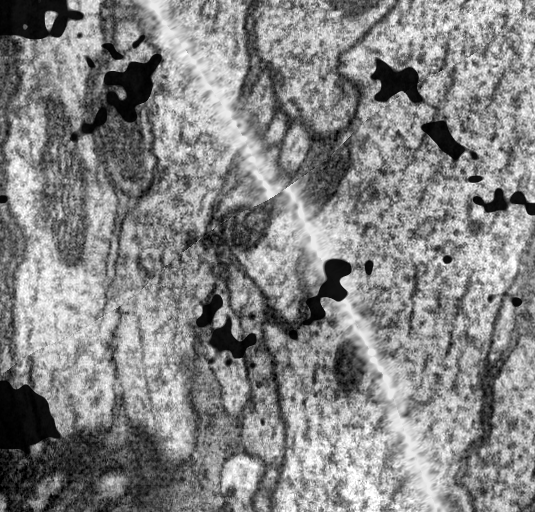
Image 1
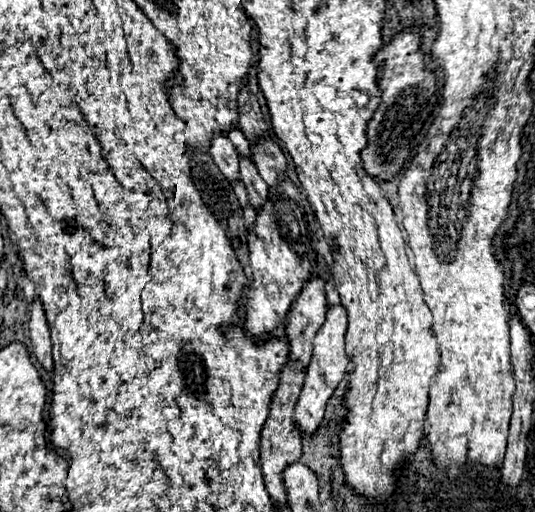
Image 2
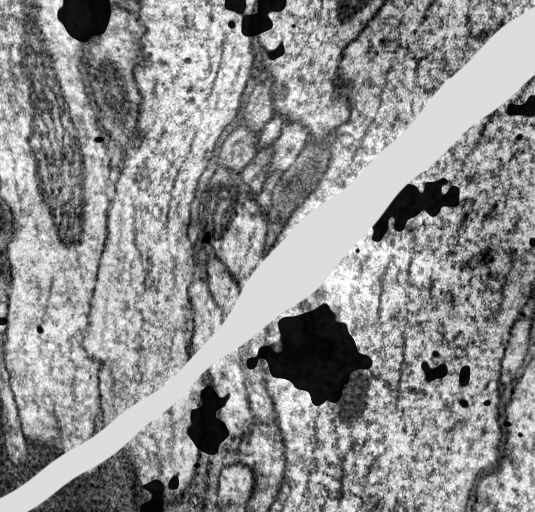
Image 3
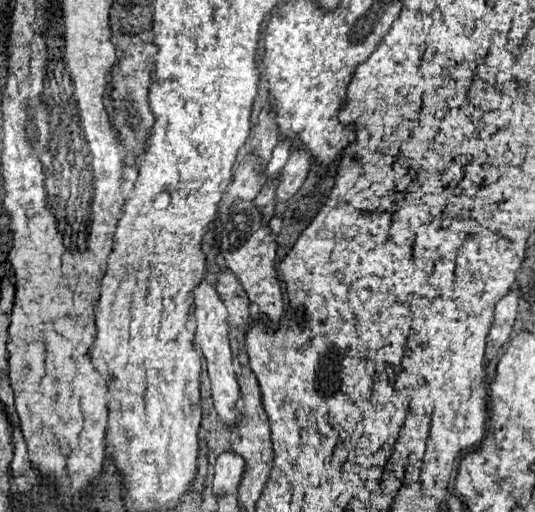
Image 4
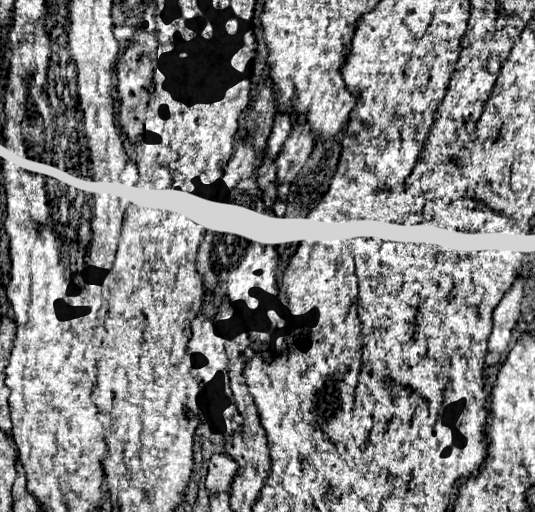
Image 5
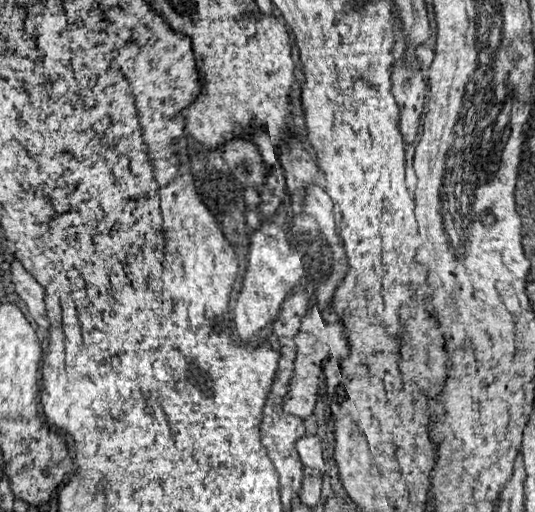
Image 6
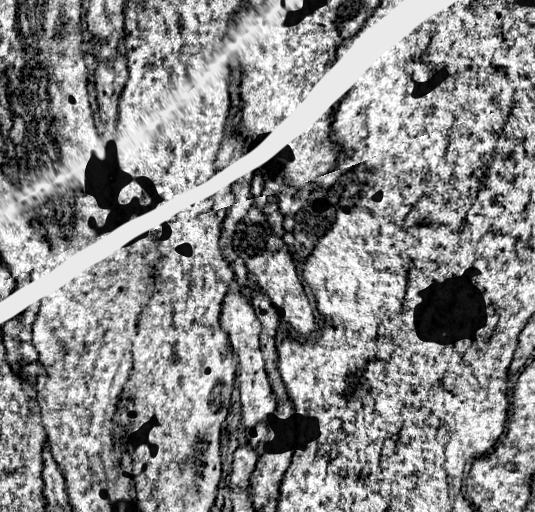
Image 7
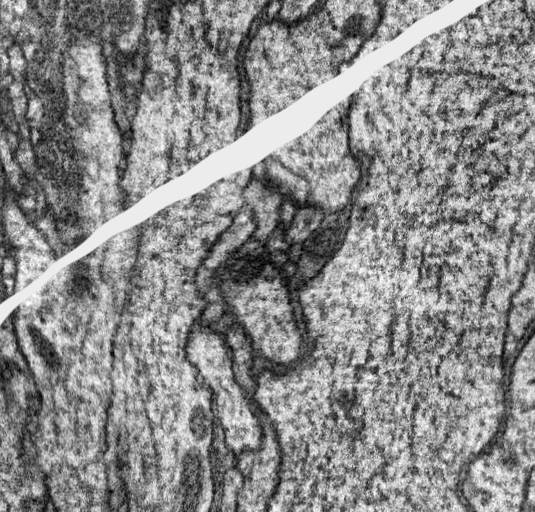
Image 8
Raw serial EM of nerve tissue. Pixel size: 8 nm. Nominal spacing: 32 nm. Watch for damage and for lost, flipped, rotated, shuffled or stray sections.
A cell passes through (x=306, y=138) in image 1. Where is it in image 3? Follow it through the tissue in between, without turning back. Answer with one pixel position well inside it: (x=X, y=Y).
(x=288, y=146)

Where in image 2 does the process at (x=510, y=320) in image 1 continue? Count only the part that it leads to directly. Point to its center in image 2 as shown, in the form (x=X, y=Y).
(x=39, y=338)

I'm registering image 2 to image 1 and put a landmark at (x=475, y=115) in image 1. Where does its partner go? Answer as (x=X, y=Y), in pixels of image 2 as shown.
(x=72, y=113)

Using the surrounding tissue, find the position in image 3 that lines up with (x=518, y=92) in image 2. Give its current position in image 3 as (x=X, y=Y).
(x=3, y=53)

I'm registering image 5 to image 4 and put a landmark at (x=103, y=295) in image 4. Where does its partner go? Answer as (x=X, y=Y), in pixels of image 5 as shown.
(x=101, y=342)

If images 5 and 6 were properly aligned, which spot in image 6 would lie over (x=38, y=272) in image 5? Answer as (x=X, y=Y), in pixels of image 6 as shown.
(x=494, y=252)

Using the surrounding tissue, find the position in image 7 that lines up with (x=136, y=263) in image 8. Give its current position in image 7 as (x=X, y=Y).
(x=160, y=246)

